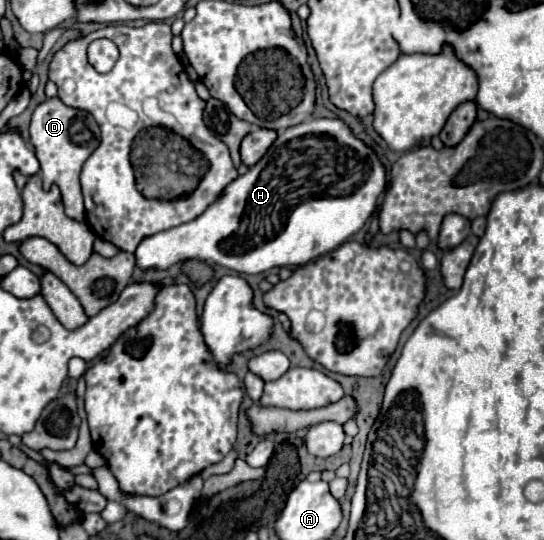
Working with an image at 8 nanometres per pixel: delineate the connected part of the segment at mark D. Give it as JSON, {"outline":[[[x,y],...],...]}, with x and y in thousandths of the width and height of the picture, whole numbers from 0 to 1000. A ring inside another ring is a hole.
{"outline":[[[92,181],[77,189],[63,211],[55,230],[55,263],[66,274],[66,289],[77,300],[77,337],[88,352],[96,341],[110,344],[114,370],[121,381],[121,396],[136,407],[154,407],[154,374],[147,356],[147,315],[162,289],[184,267],[184,237],[176,222],[151,204],[121,196],[110,181]]]}

